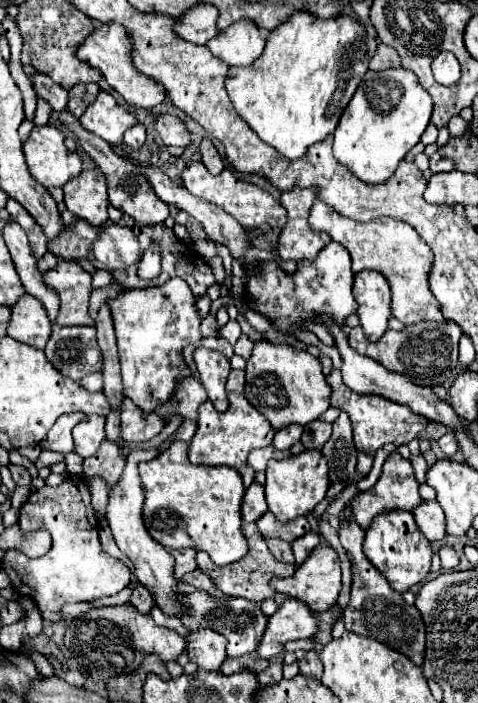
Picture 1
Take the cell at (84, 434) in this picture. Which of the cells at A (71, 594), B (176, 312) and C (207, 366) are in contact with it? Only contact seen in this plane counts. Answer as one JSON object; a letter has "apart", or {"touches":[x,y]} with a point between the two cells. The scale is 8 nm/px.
{"A":{"touches":[96,450]},"B":"apart","C":"apart"}

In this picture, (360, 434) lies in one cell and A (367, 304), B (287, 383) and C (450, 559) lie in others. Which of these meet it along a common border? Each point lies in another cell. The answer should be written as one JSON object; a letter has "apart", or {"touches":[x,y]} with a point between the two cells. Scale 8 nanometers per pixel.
{"A":"apart","B":{"touches":[330,390]},"C":"apart"}

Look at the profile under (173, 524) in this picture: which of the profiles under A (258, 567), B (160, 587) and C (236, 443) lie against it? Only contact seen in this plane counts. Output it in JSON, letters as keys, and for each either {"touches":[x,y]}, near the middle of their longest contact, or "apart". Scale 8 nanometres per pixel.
{"A":{"touches":[235,561]},"B":{"touches":[143,503]},"C":{"touches":[215,465]}}

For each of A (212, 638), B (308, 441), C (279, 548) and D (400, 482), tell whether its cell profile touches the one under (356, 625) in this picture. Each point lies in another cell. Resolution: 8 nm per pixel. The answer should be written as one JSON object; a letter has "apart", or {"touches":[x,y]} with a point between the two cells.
{"A":"apart","B":"apart","C":"apart","D":{"touches":[357,523]}}

